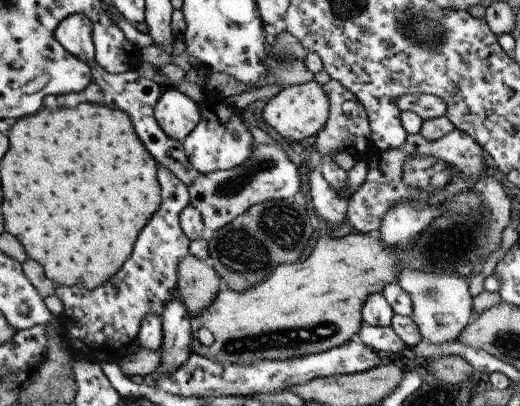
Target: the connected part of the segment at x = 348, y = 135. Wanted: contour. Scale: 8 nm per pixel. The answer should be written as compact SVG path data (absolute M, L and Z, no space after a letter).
M330 80L326 85L322 85L327 96L330 98L330 119L316 137L316 150L321 155L331 155L337 153L349 153L356 162L363 160L370 161L374 151L372 143L369 117L365 107L361 105L356 95L351 93L340 81Z

